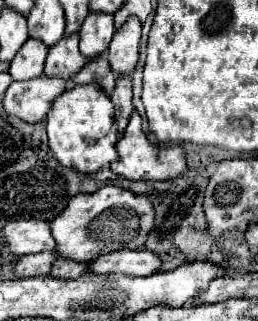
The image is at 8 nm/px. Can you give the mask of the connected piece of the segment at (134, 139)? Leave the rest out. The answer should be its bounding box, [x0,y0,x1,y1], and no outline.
[111,111,185,181]

